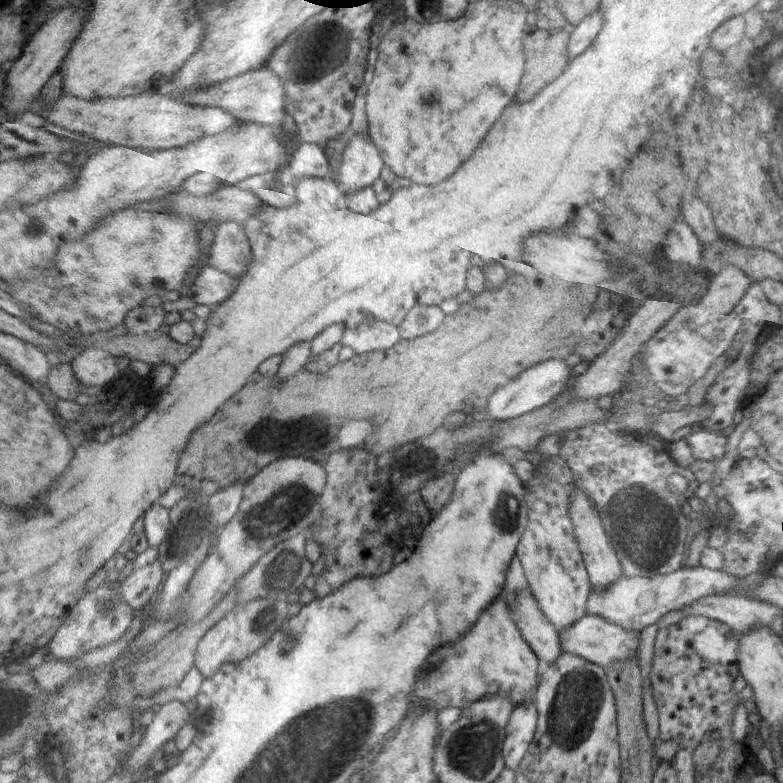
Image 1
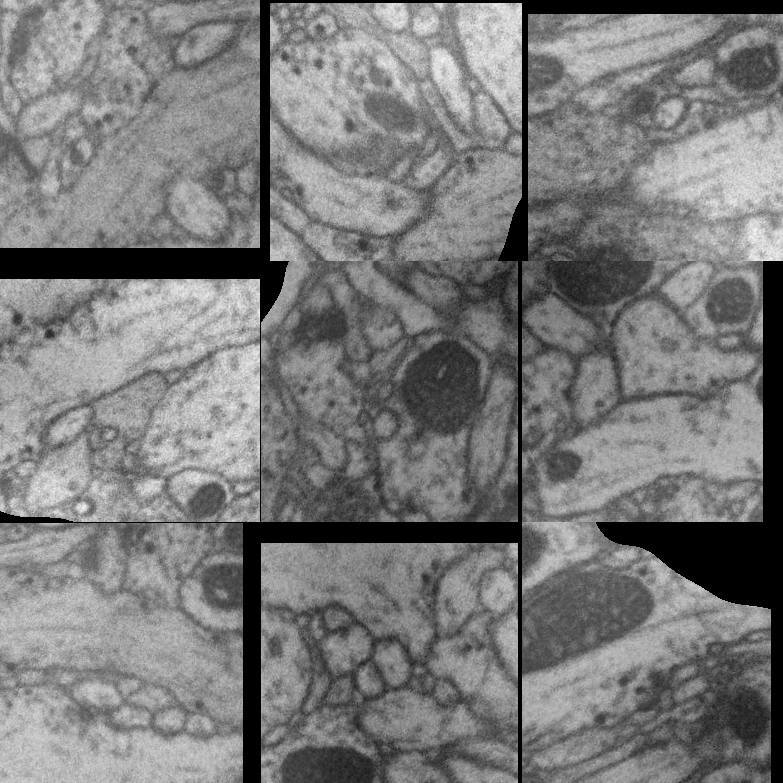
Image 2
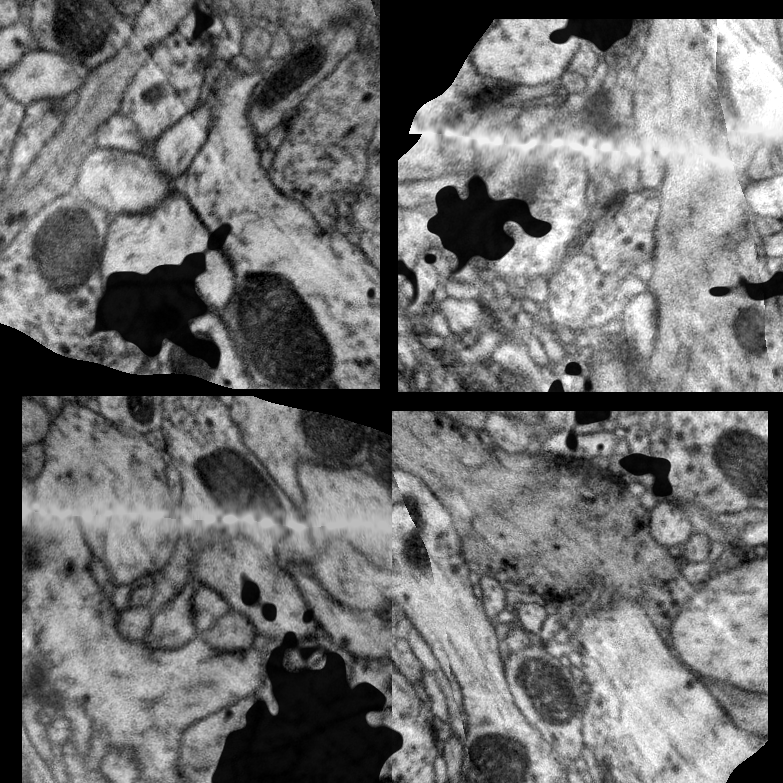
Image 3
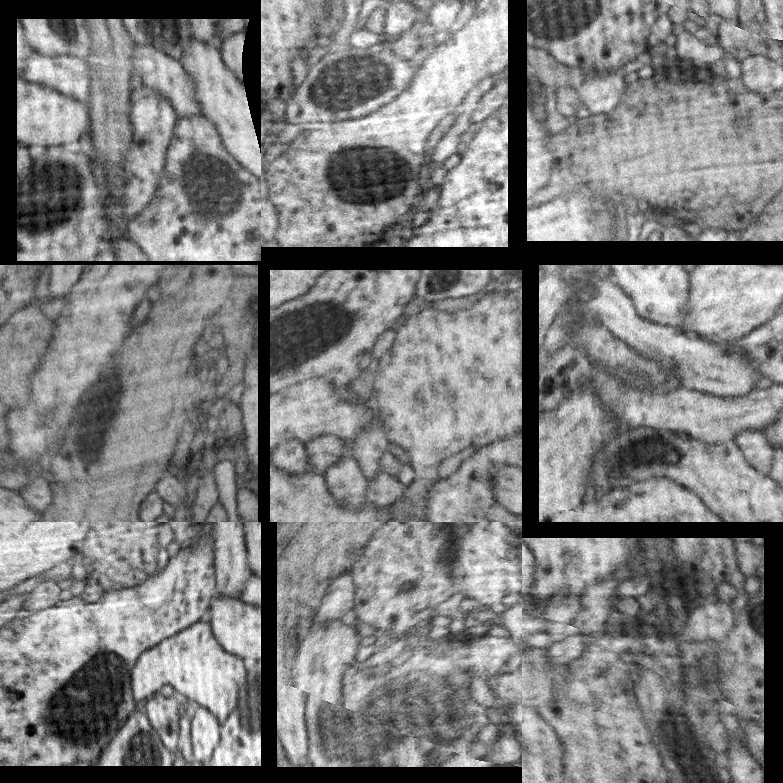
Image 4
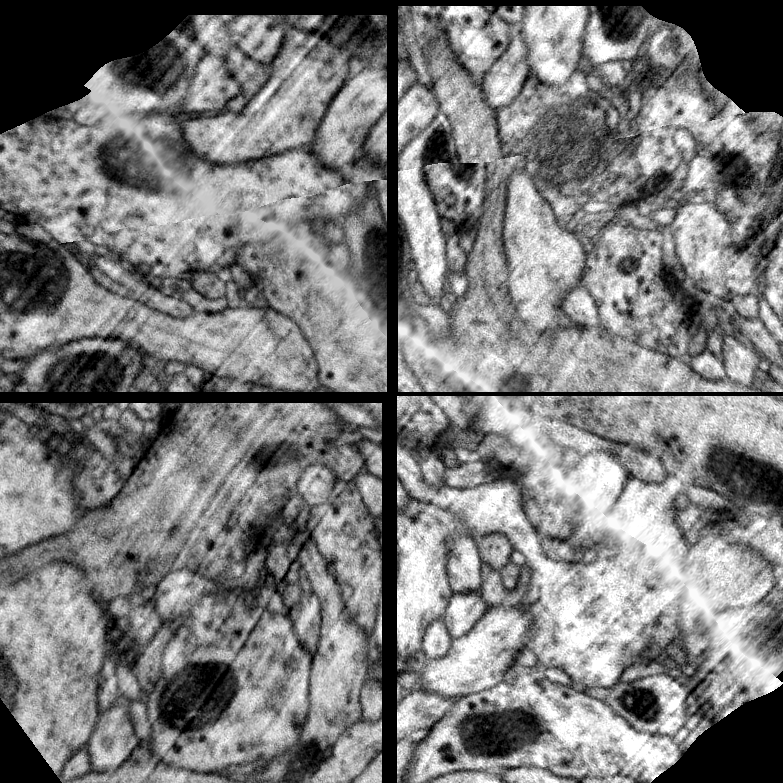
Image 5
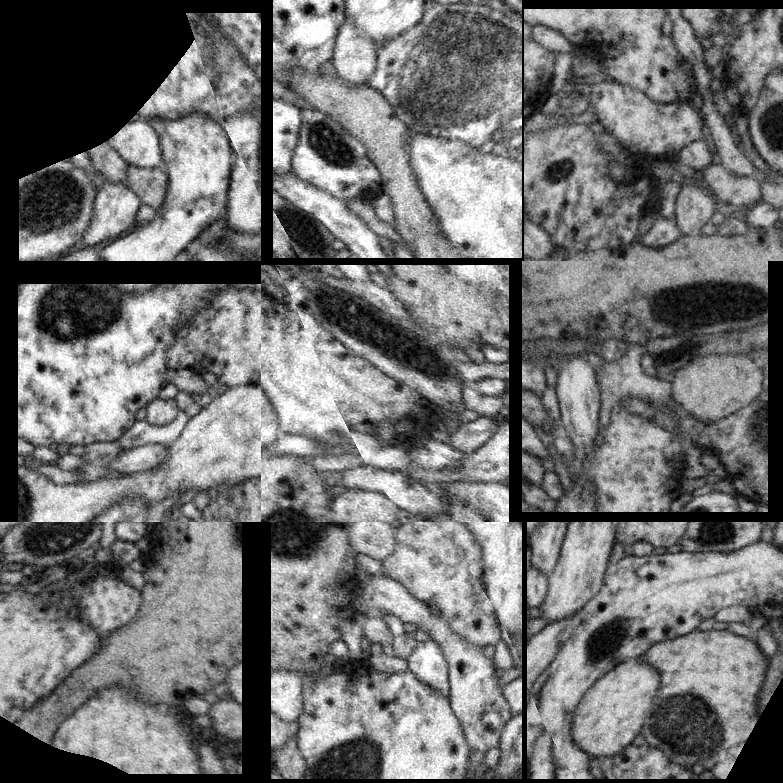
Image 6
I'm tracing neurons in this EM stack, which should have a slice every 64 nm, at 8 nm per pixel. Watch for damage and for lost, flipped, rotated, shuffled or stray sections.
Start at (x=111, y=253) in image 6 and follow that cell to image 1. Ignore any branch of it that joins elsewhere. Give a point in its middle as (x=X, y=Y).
(x=495, y=659)

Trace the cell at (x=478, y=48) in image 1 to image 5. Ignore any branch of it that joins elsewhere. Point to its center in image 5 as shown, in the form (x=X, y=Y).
(x=594, y=621)

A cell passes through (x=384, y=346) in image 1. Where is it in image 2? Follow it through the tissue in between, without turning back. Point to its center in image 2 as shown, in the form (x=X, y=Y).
(x=103, y=693)

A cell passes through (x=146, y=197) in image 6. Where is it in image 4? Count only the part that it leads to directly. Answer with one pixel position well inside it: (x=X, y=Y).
(x=184, y=739)

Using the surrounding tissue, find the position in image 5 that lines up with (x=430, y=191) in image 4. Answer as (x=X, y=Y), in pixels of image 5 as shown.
(x=38, y=237)

